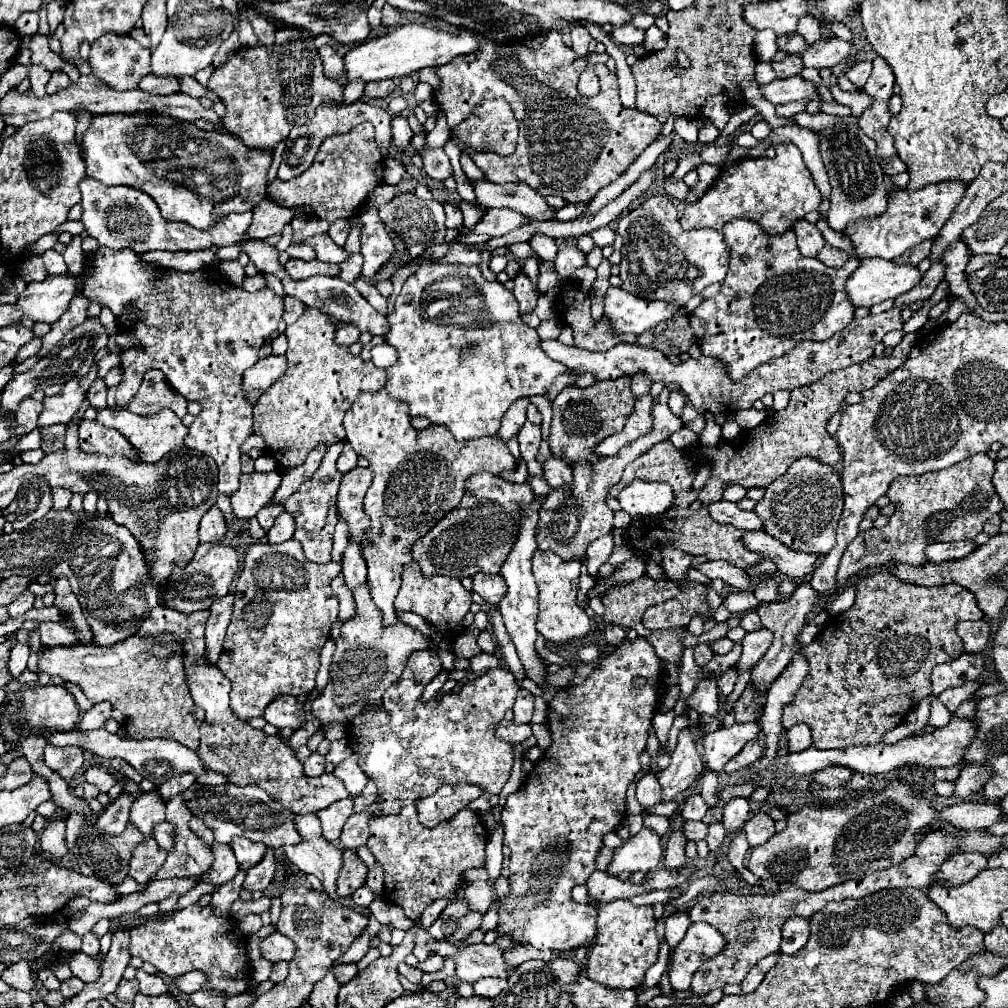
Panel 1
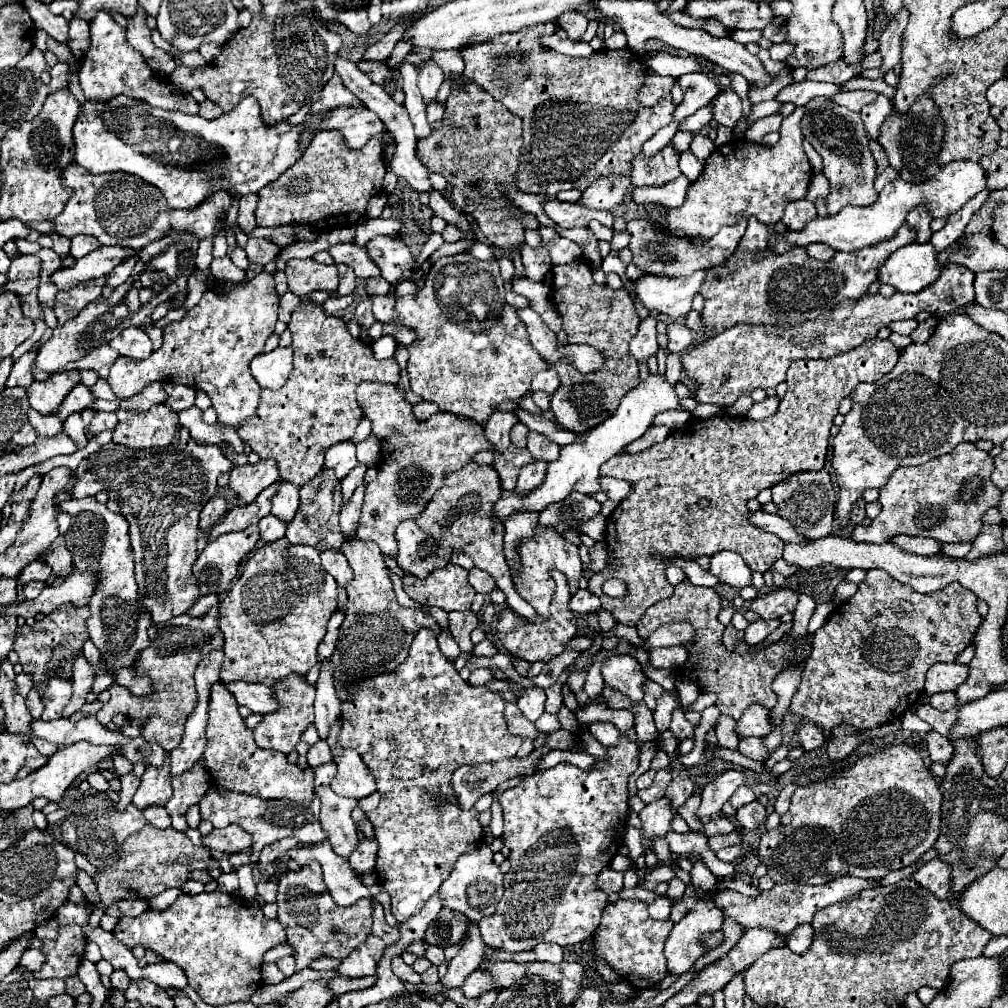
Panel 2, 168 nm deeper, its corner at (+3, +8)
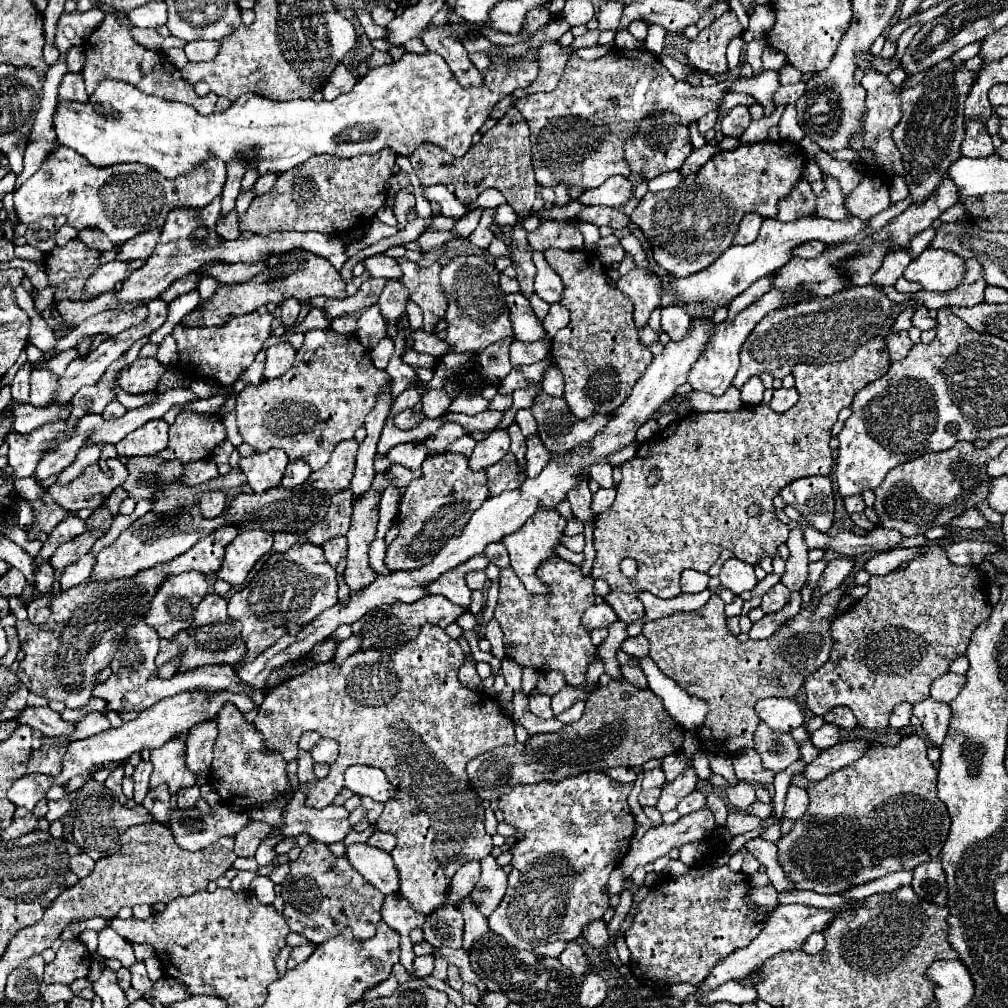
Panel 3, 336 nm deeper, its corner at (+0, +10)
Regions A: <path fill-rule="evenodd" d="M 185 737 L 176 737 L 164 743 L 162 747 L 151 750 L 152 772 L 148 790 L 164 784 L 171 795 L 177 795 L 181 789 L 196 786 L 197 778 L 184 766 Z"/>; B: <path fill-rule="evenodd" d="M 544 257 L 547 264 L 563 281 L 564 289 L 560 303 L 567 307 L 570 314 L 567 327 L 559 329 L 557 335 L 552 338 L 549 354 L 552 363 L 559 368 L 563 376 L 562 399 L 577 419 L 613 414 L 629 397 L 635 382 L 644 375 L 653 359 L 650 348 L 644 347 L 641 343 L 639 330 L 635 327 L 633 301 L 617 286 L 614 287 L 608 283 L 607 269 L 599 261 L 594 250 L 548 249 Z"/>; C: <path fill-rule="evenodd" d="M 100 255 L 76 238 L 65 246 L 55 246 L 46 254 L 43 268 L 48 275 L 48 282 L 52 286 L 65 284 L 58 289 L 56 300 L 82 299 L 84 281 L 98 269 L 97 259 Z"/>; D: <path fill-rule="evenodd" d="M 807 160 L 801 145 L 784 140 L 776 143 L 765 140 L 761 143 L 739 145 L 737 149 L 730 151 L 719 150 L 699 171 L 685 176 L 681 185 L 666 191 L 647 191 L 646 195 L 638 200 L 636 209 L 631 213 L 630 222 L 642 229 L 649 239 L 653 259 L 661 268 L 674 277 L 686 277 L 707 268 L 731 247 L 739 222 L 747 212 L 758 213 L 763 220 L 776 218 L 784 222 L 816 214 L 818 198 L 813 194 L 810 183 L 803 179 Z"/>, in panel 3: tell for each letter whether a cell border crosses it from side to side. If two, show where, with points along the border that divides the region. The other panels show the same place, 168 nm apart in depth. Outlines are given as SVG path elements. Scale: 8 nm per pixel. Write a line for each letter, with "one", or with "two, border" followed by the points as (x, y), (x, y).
A: one
B: one
C: one
D: two, border (803, 179), (787, 196), (784, 196), (777, 203), (776, 217)

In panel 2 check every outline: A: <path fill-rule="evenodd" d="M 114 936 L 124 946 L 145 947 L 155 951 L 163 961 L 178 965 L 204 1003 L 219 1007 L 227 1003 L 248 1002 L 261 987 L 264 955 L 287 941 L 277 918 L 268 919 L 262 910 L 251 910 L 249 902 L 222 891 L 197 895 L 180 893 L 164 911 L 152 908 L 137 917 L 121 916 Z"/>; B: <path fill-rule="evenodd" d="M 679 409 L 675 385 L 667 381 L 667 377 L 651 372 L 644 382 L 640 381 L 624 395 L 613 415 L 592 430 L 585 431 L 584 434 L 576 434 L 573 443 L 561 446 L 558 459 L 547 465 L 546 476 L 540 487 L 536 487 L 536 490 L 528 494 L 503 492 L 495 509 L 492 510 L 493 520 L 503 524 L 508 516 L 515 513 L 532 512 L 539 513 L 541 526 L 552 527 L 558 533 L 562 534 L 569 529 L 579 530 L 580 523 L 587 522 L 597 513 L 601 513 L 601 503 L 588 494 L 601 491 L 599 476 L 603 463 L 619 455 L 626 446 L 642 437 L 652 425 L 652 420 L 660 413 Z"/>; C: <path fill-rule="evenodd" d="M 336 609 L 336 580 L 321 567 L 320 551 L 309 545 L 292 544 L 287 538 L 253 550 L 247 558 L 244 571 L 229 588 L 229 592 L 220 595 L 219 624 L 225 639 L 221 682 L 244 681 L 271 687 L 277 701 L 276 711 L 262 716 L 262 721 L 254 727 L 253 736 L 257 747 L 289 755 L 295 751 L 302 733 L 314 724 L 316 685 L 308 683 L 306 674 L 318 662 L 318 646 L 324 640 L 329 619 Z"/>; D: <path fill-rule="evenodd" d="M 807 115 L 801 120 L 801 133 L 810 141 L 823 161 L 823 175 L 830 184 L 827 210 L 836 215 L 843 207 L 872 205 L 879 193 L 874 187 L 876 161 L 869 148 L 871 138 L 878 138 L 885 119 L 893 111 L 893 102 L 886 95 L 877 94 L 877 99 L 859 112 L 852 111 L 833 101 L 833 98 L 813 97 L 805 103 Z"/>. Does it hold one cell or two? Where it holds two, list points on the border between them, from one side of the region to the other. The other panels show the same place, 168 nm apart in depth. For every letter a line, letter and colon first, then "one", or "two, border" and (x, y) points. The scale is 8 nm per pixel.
A: one
B: two, border (587, 494), (570, 493), (558, 502), (548, 504), (539, 514)
C: two, border (305, 676), (291, 673), (281, 678), (273, 688)
D: two, border (859, 111), (864, 128), (870, 138)

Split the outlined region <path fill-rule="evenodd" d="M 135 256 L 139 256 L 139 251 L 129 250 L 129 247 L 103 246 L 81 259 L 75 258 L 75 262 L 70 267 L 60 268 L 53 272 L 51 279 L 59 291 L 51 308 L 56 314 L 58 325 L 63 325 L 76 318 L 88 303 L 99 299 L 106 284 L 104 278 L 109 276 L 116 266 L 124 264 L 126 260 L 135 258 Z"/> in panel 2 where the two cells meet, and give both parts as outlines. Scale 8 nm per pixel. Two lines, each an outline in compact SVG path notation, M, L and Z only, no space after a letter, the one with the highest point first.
M99 247L81 259L75 258L70 267L53 272L51 279L58 290L67 290L69 287L80 286L80 283L104 279L116 266L135 256L139 256L139 251L129 250L129 247Z
M100 279L80 283L80 286L69 287L67 290L59 290L51 307L58 319L58 325L76 318L88 303L99 299L105 284L106 279Z

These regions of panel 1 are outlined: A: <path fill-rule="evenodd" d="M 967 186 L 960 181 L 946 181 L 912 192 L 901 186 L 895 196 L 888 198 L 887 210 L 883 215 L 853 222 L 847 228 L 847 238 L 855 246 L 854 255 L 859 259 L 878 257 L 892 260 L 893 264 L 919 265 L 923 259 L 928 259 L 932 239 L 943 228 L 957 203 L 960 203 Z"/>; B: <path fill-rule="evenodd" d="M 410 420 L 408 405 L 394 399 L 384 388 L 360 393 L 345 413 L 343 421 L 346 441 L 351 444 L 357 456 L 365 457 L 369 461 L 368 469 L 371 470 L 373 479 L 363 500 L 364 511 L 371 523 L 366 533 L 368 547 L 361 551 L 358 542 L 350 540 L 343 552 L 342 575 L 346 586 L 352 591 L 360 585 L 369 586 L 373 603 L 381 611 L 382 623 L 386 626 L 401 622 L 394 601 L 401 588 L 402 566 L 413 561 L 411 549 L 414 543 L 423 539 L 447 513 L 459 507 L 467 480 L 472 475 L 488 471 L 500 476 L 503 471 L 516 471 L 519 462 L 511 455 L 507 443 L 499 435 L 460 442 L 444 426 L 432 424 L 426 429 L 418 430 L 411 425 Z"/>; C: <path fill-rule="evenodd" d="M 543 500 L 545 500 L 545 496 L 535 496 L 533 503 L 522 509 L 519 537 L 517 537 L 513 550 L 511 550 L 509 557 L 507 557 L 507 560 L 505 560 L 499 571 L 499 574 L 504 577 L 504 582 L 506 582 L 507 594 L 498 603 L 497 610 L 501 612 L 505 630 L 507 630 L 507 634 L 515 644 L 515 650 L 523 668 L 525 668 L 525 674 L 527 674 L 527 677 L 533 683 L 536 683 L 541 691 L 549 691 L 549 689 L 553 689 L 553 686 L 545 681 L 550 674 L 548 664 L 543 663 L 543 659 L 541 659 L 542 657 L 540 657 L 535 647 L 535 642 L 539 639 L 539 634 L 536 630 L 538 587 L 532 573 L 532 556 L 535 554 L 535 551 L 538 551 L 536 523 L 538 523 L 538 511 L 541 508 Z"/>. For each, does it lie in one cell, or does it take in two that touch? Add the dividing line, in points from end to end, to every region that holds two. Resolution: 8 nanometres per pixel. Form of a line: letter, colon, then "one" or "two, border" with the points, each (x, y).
A: two, border (931, 240), (926, 238), (902, 255), (891, 259)
B: two, border (361, 551), (361, 556), (367, 567), (366, 583)
C: one

